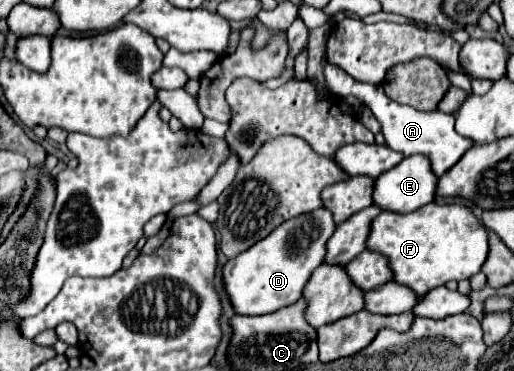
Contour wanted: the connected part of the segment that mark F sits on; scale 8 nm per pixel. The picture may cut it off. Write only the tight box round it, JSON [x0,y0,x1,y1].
[366,203,488,297]

